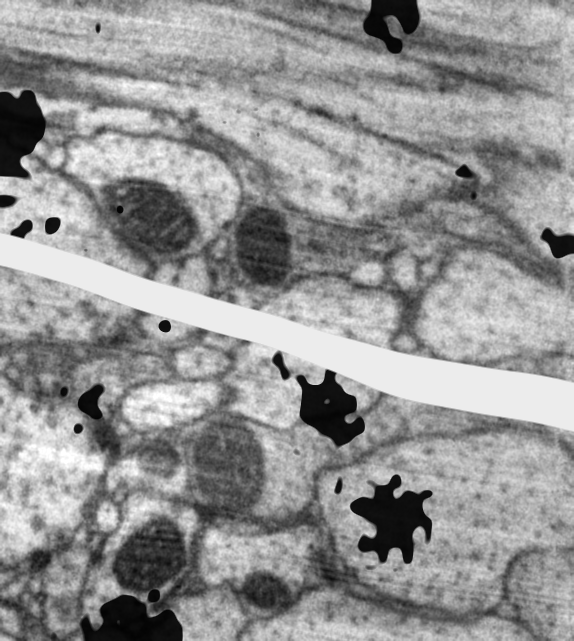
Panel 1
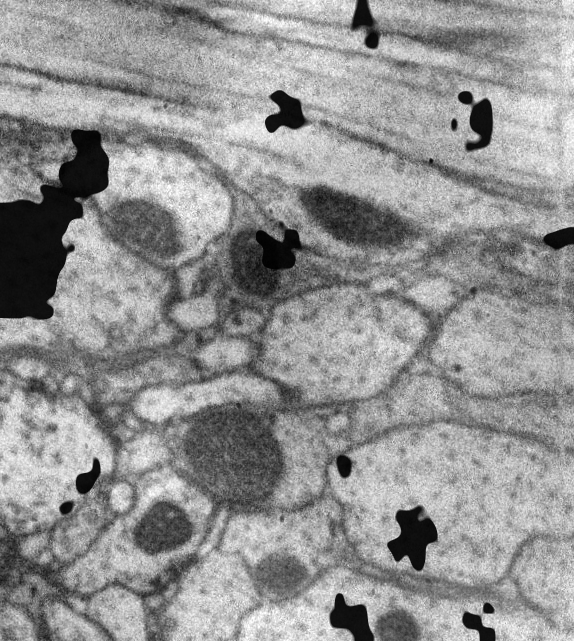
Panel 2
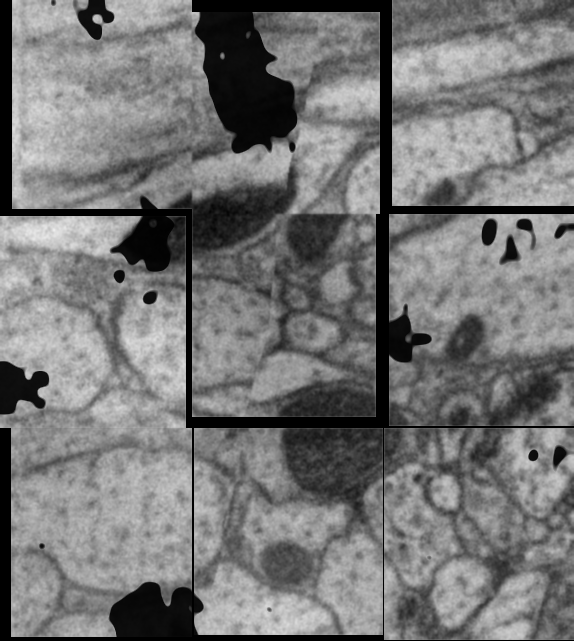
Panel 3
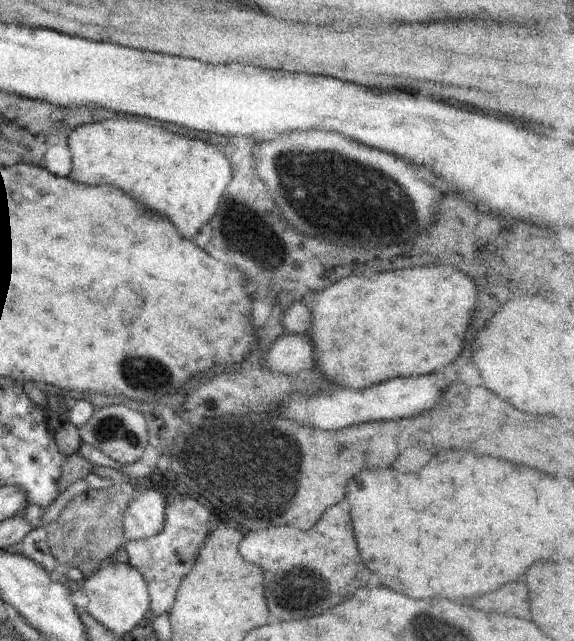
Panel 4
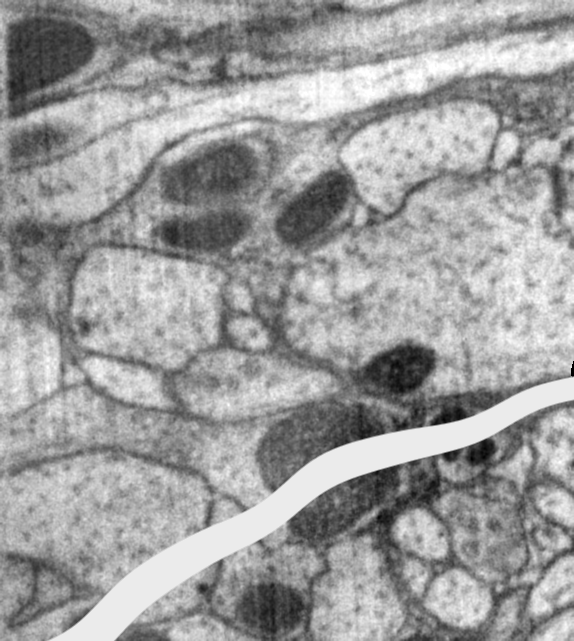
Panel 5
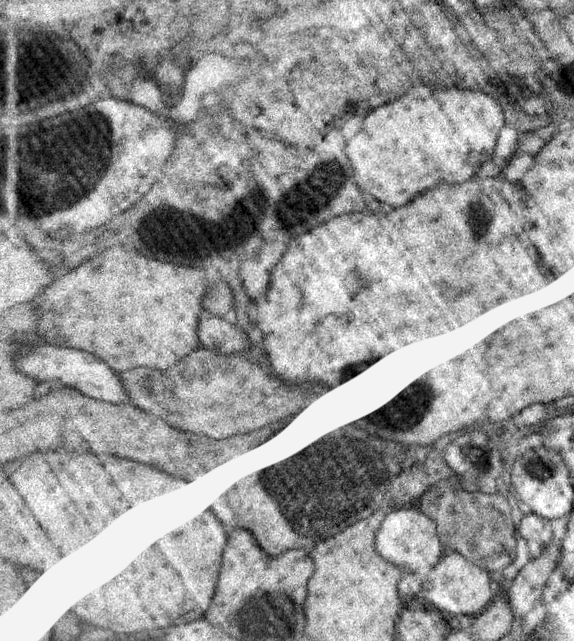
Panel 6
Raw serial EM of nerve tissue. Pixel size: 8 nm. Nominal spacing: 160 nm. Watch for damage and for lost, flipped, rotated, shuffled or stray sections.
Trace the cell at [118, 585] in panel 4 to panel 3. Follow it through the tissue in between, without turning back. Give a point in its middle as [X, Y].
[463, 587]

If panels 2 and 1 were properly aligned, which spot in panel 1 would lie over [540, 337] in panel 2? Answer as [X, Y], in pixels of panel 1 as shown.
[546, 313]

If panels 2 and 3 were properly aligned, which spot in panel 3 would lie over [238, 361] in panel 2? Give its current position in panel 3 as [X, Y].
[331, 338]

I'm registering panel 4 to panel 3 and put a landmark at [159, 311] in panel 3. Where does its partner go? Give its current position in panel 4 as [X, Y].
[405, 298]

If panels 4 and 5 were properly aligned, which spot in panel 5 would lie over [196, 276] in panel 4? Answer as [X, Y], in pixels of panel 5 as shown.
[370, 262]

